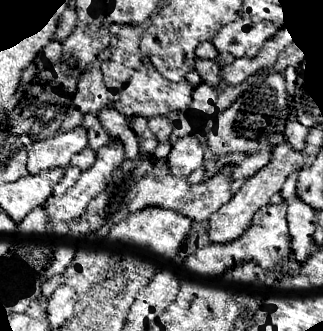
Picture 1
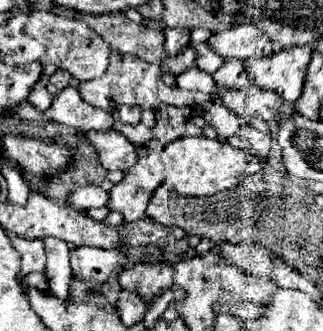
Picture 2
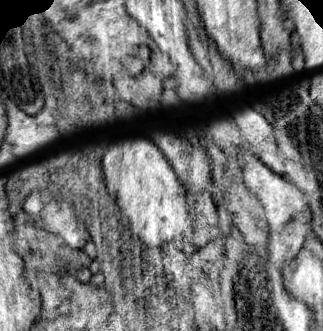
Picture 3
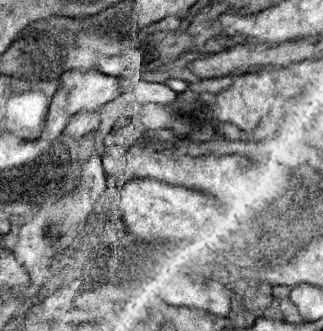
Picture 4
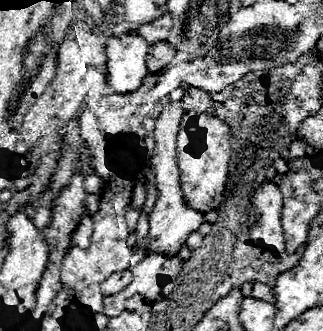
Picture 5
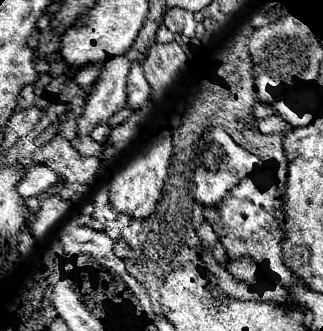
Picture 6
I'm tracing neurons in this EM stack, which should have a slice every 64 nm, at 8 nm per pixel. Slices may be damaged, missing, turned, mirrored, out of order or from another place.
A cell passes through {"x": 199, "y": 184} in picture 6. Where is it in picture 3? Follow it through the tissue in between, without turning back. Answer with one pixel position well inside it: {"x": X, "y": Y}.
{"x": 49, "y": 213}

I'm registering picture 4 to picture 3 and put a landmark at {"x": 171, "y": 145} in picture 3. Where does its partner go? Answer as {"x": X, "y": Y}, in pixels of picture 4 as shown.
{"x": 173, "y": 173}

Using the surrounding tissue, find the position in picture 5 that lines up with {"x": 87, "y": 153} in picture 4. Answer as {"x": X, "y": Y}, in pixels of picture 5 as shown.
{"x": 183, "y": 71}

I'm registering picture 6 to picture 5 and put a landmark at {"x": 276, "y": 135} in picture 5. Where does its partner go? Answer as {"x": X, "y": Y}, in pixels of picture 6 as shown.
{"x": 183, "y": 251}

